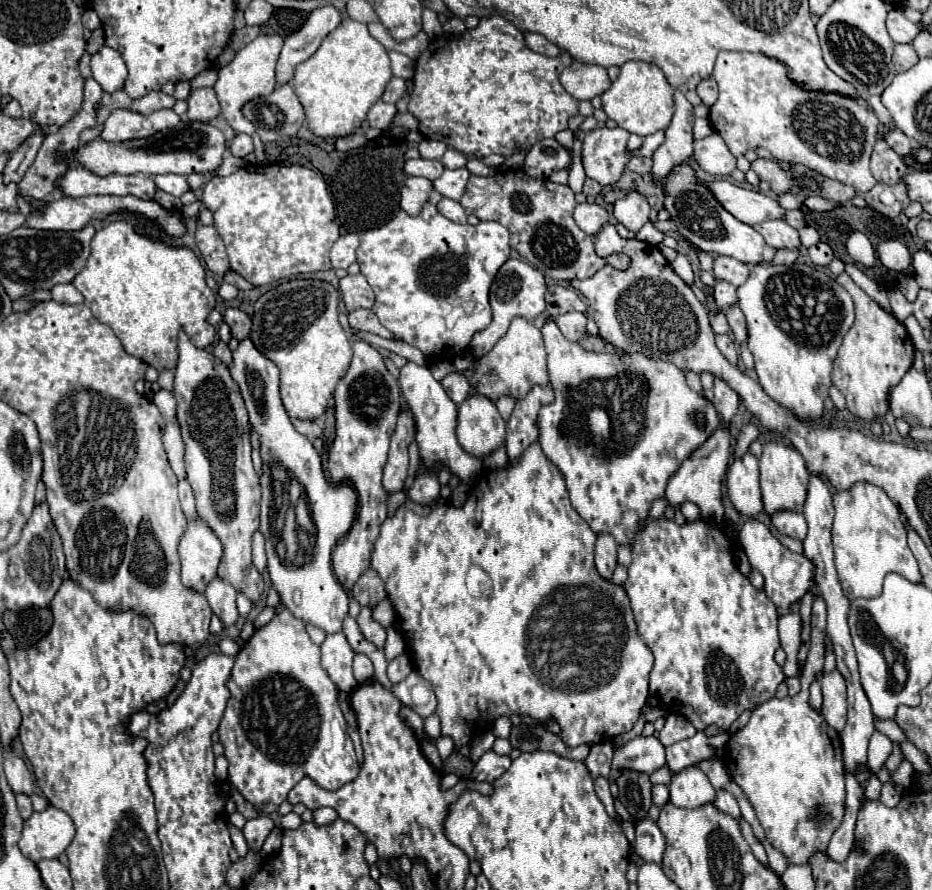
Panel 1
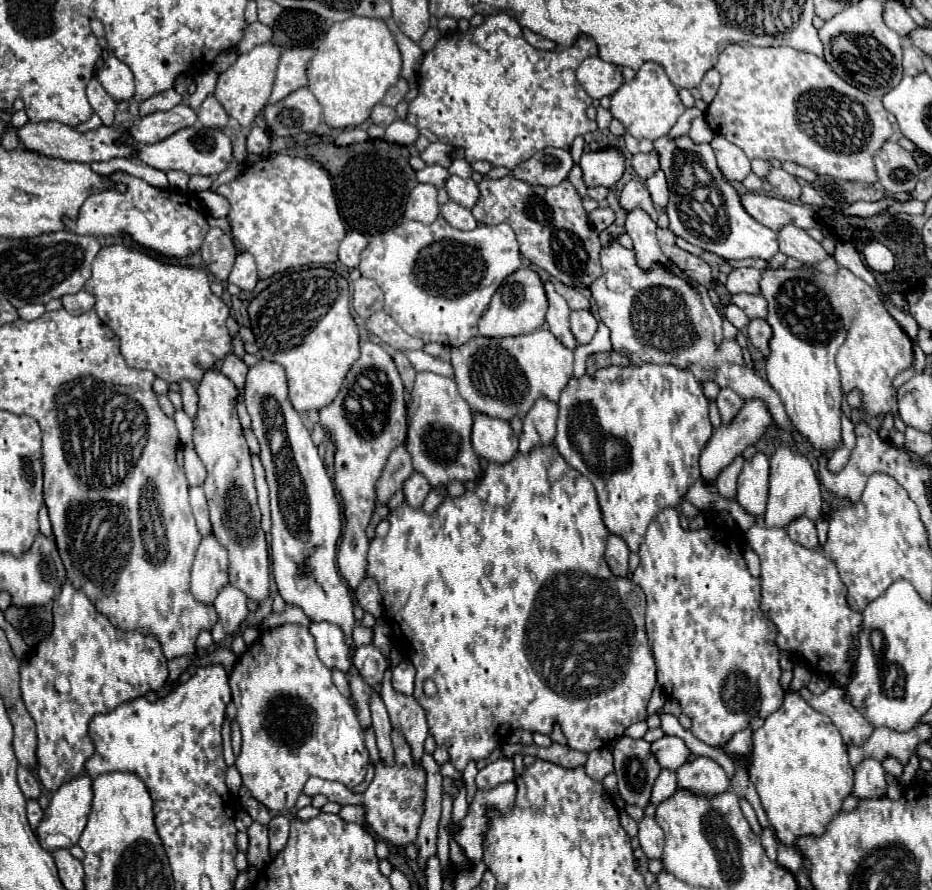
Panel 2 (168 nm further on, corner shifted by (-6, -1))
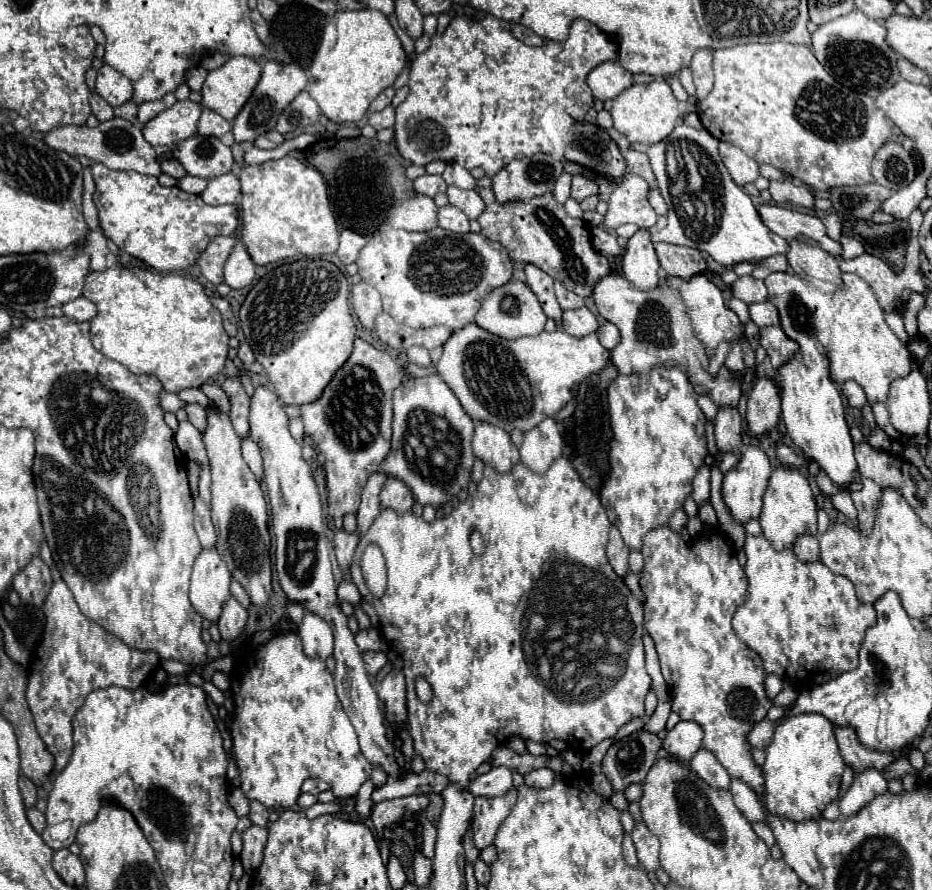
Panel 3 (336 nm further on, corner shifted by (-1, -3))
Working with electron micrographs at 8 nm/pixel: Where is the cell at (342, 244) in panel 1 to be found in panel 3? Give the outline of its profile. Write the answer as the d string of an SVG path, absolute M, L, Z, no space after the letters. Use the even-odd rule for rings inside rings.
M343 231L341 233L341 243L339 243L339 249L337 249L337 257L341 259L343 265L349 265L357 259L363 245L365 245L365 239L359 233Z

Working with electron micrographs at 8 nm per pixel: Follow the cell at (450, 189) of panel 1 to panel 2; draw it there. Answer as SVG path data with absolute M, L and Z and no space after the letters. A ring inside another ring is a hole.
M450 177L446 181L446 191L450 195L452 201L456 201L458 205L472 209L480 197L478 187L472 179L460 179L460 177Z

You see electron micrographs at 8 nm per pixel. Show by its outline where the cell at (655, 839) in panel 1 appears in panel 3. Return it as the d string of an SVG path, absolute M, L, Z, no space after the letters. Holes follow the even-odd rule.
M639 821L631 833L639 863L645 871L655 871L659 867L659 839L647 829L643 821Z

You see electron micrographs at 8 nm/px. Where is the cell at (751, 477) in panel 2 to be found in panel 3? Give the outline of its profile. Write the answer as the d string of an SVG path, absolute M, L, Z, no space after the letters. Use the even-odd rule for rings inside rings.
M747 447L737 467L723 477L723 499L739 523L759 519L763 493L771 475L769 457L759 447Z

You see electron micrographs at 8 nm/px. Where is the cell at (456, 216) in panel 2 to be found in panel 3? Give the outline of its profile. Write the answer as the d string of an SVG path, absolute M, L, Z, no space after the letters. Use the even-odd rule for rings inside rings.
M447 205L439 209L439 227L453 233L469 233L469 219L461 209Z

